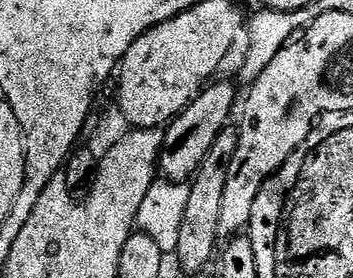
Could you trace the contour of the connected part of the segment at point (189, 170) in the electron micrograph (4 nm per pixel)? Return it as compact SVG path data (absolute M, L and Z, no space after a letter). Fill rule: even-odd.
M214 84L204 88L181 115L166 125L158 171L168 180L190 181L205 162L213 142L217 142L217 134L228 127L230 120L227 119L235 108L235 88L231 84Z

